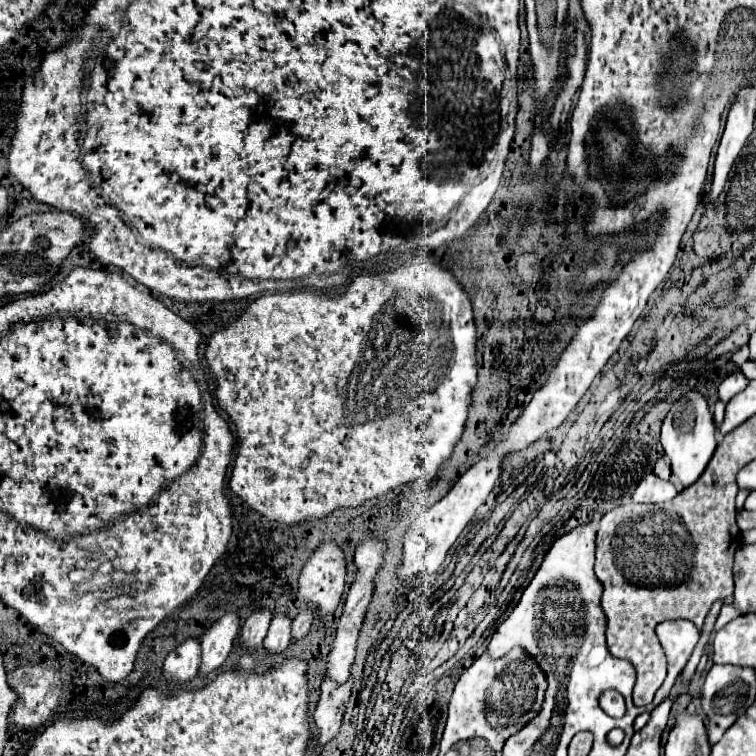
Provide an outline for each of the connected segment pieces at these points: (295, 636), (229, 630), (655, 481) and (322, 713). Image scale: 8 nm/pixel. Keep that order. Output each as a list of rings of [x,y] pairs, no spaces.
[[[301,610],[299,616],[293,620],[293,628],[291,628],[291,640],[301,640],[309,628],[311,628],[311,620],[313,620],[313,610]]]
[[[227,612],[219,622],[215,622],[205,636],[201,638],[201,666],[199,674],[209,676],[211,672],[219,670],[221,664],[227,660],[233,640],[239,634],[239,616],[235,612]]]
[[[653,472],[647,474],[645,478],[641,478],[635,494],[633,494],[633,502],[639,502],[639,504],[659,504],[659,502],[667,502],[667,500],[673,500],[677,494],[675,486],[667,480],[661,480],[657,478]]]
[[[351,678],[345,684],[341,684],[341,686],[331,682],[331,680],[323,680],[321,698],[319,698],[317,708],[313,712],[313,720],[315,720],[315,726],[319,730],[315,754],[321,754],[323,746],[331,738],[335,738],[335,734],[339,732],[339,726],[341,726],[341,720],[343,720],[343,712],[347,708],[349,694],[351,694],[351,684],[353,684]]]

